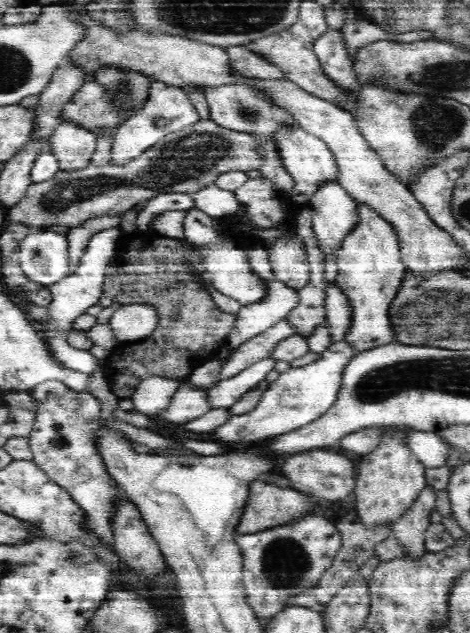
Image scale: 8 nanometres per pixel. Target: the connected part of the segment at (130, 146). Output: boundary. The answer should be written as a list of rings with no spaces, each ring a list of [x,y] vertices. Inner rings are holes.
[[[152,80],[149,93],[149,98],[143,108],[125,121],[125,124],[117,130],[117,134],[112,138],[111,154],[112,162],[115,164],[123,166],[128,160],[137,158],[145,150],[149,150],[161,138],[201,120],[197,109],[189,101],[189,92],[181,86],[170,86]]]

